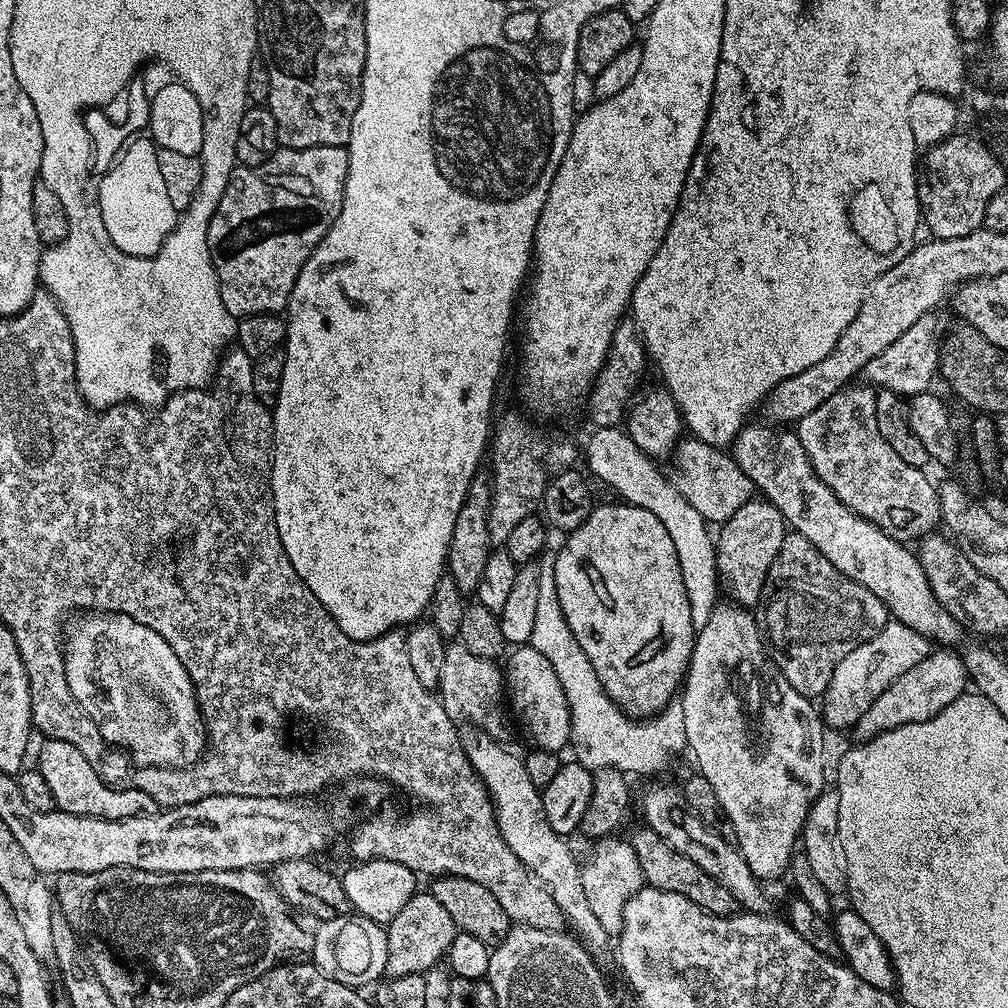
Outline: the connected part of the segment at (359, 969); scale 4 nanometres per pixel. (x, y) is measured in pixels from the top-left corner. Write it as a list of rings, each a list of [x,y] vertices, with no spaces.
[[[349,914],[321,921],[313,936],[315,942],[312,962],[334,981],[364,988],[376,979],[379,981],[385,973],[386,958],[389,954],[388,933],[383,925],[374,923],[372,919],[359,914]]]

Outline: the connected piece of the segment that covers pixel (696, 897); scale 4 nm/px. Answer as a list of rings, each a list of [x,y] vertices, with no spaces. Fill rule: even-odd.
[[[640,826],[640,829],[630,836],[630,843],[634,854],[638,854],[638,866],[642,866],[644,879],[651,887],[682,894],[682,898],[690,898],[694,906],[715,916],[731,916],[737,911],[738,905],[730,890],[723,888],[719,882],[714,882],[714,878],[710,878],[706,870],[694,866],[694,862],[686,858],[686,854],[678,854],[674,846],[662,842],[662,838],[654,834],[654,830],[650,830],[647,826]]]

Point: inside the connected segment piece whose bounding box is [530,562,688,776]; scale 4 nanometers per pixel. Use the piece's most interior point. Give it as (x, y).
(603, 736)

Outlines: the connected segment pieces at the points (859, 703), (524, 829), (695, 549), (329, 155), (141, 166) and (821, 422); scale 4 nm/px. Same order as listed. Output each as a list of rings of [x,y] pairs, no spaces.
[[[889,619],[882,626],[880,633],[857,646],[846,658],[838,662],[830,676],[829,685],[822,695],[822,719],[829,729],[851,729],[871,704],[892,682],[897,681],[906,670],[915,665],[934,651],[933,641],[927,640],[918,630],[910,630],[902,622]]]
[[[465,735],[463,737],[464,752],[468,755],[468,760],[472,764],[472,769],[474,769],[476,775],[484,781],[484,787],[488,790],[488,799],[492,801],[492,809],[496,812],[496,825],[506,842],[506,846],[510,846],[510,850],[514,850],[516,857],[547,888],[554,898],[554,902],[559,906],[560,913],[564,915],[567,927],[577,937],[580,937],[589,949],[597,950],[596,948],[606,947],[610,943],[610,937],[606,930],[602,930],[598,918],[594,918],[594,913],[590,911],[590,902],[586,899],[586,890],[582,890],[581,865],[578,860],[576,864],[575,854],[568,849],[569,841],[565,837],[559,836],[550,826],[550,822],[546,822],[546,814],[542,810],[542,798],[540,797],[541,789],[536,788],[534,782],[530,782],[529,776],[526,775],[526,766],[523,759],[519,755],[515,756],[510,749],[503,748],[500,742],[494,742],[491,736],[472,735],[476,736]]]
[[[623,427],[596,428],[588,440],[588,449],[582,456],[588,459],[587,471],[600,476],[604,484],[609,484],[617,492],[619,499],[633,504],[642,510],[650,510],[666,526],[670,539],[674,542],[674,551],[678,553],[678,566],[682,566],[682,582],[686,586],[686,598],[690,604],[690,618],[697,629],[706,626],[710,614],[716,609],[718,597],[718,573],[716,570],[716,545],[708,521],[682,498],[675,483],[668,480],[655,468],[653,457],[647,456],[628,436]]]
[[[338,146],[321,148],[280,148],[270,159],[253,168],[237,166],[232,172],[222,198],[210,212],[208,245],[210,258],[218,278],[222,303],[237,318],[263,312],[283,313],[294,290],[300,267],[334,226],[334,218],[342,214],[342,198],[346,194],[348,149]]]
[[[147,139],[134,140],[134,146],[126,152],[114,172],[105,172],[106,182],[102,186],[102,210],[106,226],[118,246],[132,257],[150,257],[163,246],[165,238],[173,230],[178,211],[170,194],[168,180],[158,172],[154,152]]]
[[[849,386],[843,388],[838,394],[826,398],[818,410],[810,410],[806,418],[802,418],[795,425],[796,437],[802,442],[818,478],[834,490],[834,494],[854,514],[858,514],[863,520],[869,520],[874,526],[878,526],[886,534],[890,534],[901,542],[919,541],[933,531],[935,524],[941,523],[940,495],[937,485],[932,485],[932,480],[925,469],[906,466],[886,438],[878,430],[878,410],[876,409],[877,389],[872,386],[856,388]]]

